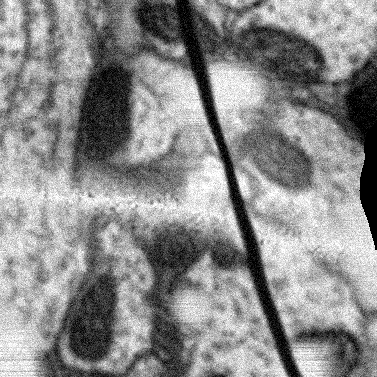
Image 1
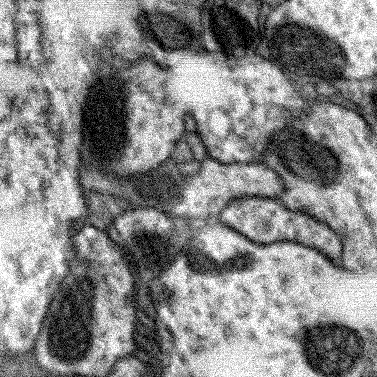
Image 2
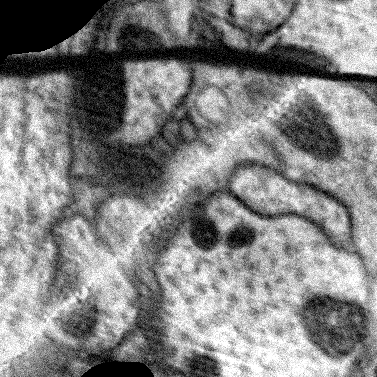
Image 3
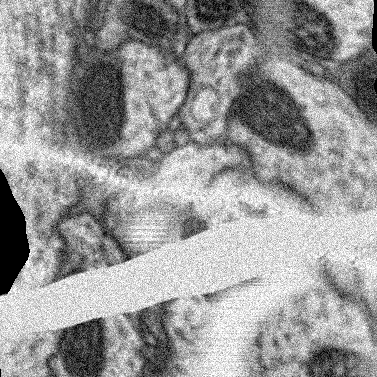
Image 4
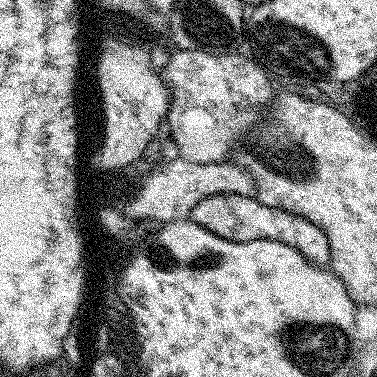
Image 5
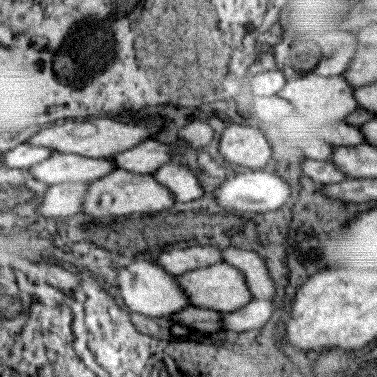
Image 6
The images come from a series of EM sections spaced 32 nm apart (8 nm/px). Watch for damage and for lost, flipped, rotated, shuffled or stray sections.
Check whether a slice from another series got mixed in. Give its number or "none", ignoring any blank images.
6

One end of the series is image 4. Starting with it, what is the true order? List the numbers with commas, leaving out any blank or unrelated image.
4, 3, 5, 1, 2

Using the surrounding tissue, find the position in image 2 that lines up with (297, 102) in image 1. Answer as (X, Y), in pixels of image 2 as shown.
(322, 99)

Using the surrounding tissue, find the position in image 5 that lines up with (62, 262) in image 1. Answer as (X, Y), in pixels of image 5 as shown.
(73, 264)

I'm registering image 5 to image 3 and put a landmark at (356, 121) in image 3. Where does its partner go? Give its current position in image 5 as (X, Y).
(329, 139)

